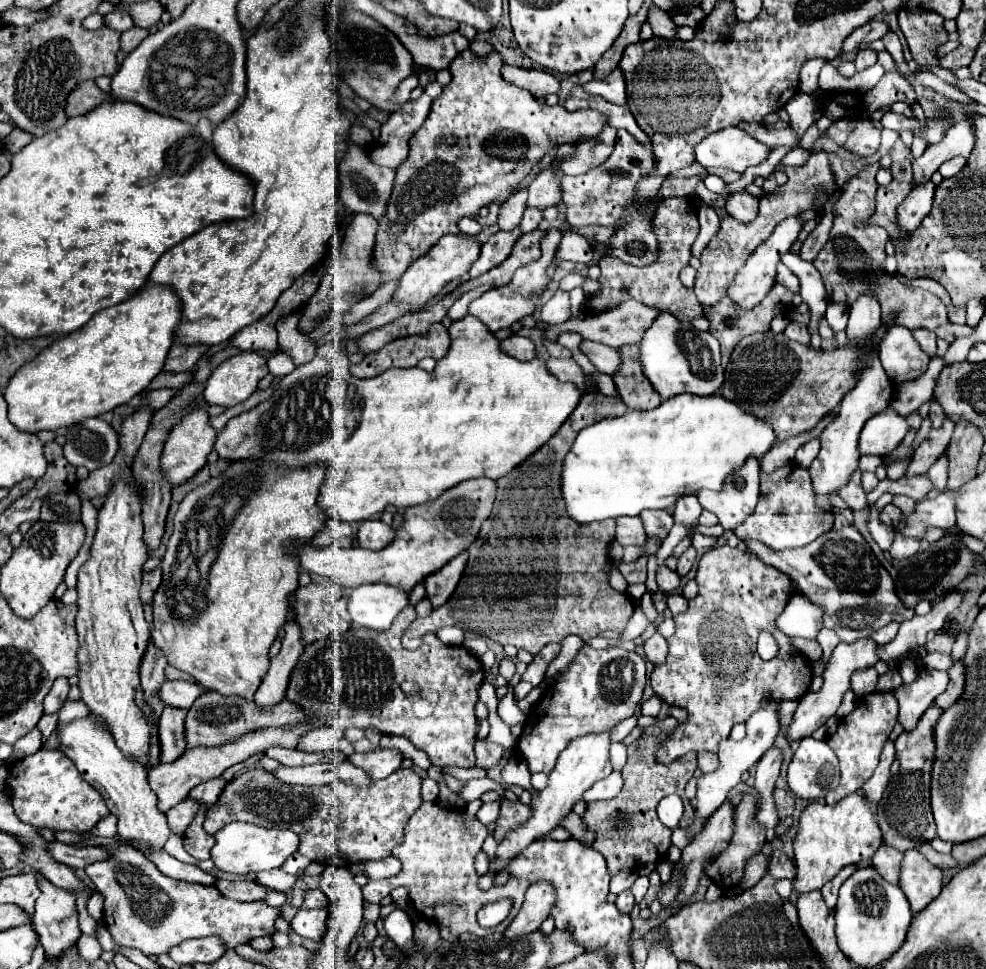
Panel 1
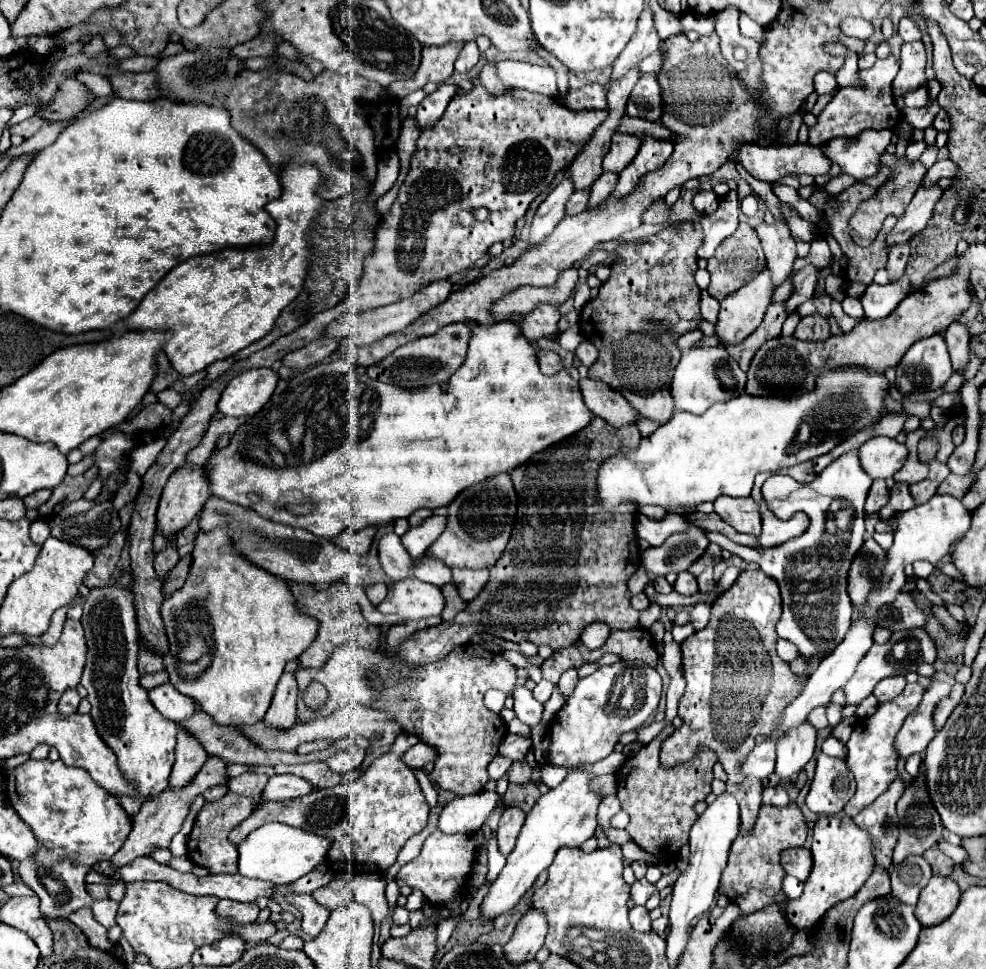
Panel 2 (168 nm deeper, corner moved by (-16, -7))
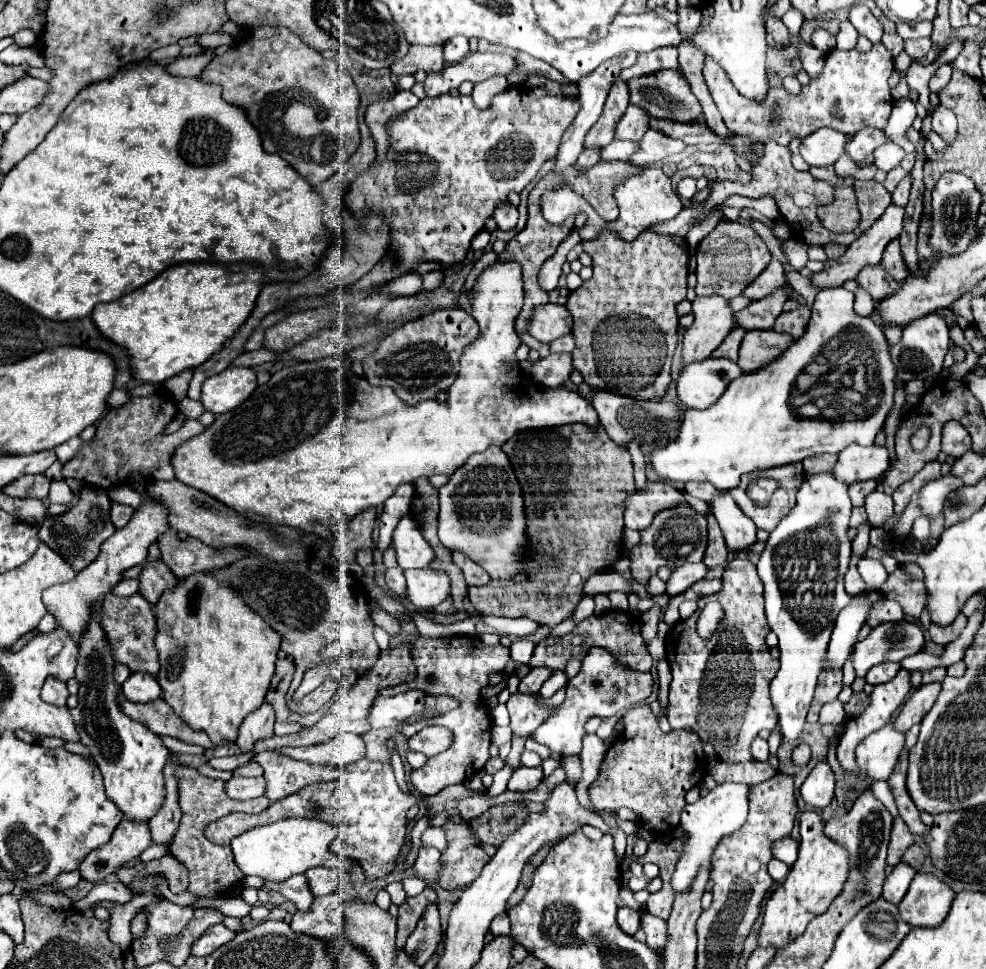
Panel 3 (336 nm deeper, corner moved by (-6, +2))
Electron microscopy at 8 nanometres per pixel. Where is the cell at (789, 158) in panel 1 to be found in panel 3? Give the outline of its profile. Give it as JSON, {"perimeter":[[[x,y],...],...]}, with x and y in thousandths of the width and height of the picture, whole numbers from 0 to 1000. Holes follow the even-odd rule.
{"perimeter":[[[824,171],[822,180],[836,188],[842,188],[846,194],[846,208],[830,215],[830,227],[842,239],[864,239],[864,235],[870,233],[872,225],[872,217],[866,202],[866,184],[850,182],[846,171],[836,171],[836,173]]]}

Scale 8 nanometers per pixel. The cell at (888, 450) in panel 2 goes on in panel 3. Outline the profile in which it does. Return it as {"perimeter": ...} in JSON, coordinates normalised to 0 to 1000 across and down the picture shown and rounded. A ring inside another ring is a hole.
{"perimeter":[[[862,458],[850,469],[850,475],[844,483],[846,491],[856,499],[886,495],[897,489],[901,483],[901,466],[890,460],[872,460]]]}

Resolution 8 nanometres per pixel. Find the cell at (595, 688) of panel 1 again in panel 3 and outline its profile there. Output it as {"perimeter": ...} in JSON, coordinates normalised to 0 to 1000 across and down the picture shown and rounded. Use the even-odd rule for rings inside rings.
{"perimeter":[[[600,669],[596,677],[590,683],[590,689],[584,700],[580,700],[574,708],[574,722],[566,729],[564,737],[548,747],[546,753],[542,753],[540,762],[558,772],[564,778],[588,778],[590,774],[590,760],[592,760],[592,747],[596,741],[619,741],[629,739],[635,733],[651,727],[661,716],[663,702],[659,693],[643,693],[629,685],[623,685],[623,677],[619,673],[611,673],[611,669]]]}

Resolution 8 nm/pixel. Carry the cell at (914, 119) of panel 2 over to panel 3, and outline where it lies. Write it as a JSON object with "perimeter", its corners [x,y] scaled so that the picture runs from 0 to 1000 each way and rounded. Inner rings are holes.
{"perimeter":[[[961,64],[955,67],[945,78],[942,85],[943,95],[952,96],[957,89],[963,84],[967,75],[967,65]]]}

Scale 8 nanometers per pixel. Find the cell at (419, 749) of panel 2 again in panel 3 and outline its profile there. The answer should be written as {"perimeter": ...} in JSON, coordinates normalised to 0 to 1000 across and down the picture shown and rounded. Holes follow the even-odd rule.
{"perimeter":[[[432,749],[414,764],[414,772],[428,776],[430,780],[442,780],[456,772],[456,768],[458,768],[456,753],[448,749]]]}

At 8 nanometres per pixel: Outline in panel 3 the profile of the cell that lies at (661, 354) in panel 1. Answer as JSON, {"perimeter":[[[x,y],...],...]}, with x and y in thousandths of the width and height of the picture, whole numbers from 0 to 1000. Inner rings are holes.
{"perimeter":[[[716,369],[698,376],[688,388],[688,411],[694,419],[714,423],[722,419],[751,386],[753,380],[736,369]]]}

